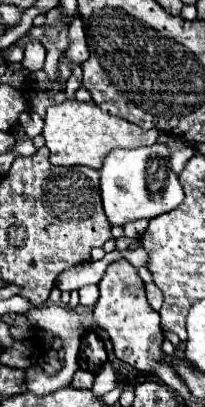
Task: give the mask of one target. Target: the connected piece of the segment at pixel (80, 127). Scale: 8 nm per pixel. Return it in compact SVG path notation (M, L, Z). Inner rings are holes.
M64 100L62 104L54 104L48 108L42 136L46 138L46 146L50 150L50 162L54 166L88 166L102 168L104 158L114 148L136 148L136 146L152 146L156 144L160 132L158 130L142 130L136 124L126 122L124 118L110 116L100 110L94 102L78 102Z

